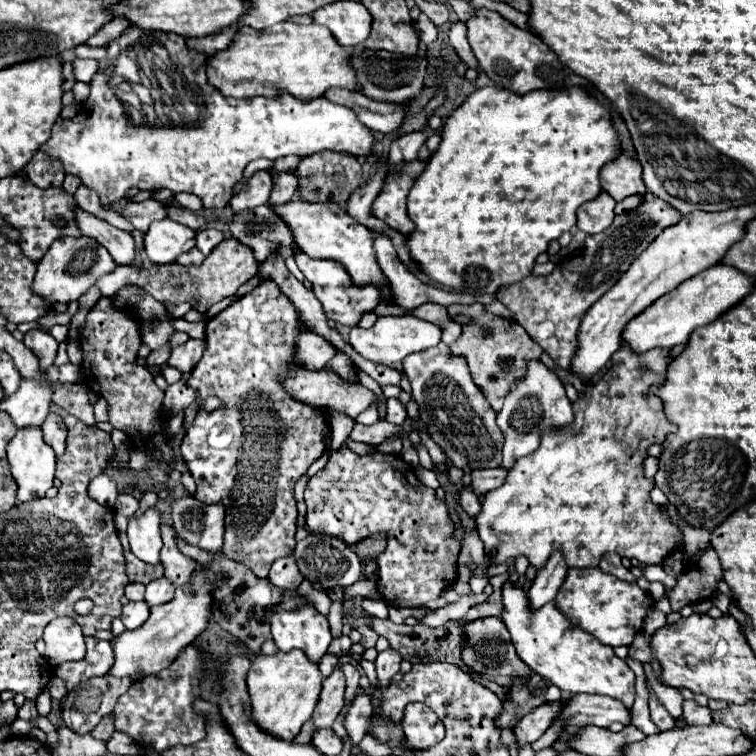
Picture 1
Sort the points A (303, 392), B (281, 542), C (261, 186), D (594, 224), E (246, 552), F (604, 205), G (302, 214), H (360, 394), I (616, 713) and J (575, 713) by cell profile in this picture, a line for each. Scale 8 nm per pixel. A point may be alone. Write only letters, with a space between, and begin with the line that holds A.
A H
B E
C
D F
G
I J

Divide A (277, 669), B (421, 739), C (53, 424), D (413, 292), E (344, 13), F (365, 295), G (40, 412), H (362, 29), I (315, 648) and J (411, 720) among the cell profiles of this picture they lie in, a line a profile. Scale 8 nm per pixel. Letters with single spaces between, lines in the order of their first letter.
A
B J
C
D
E H
F
G
I

